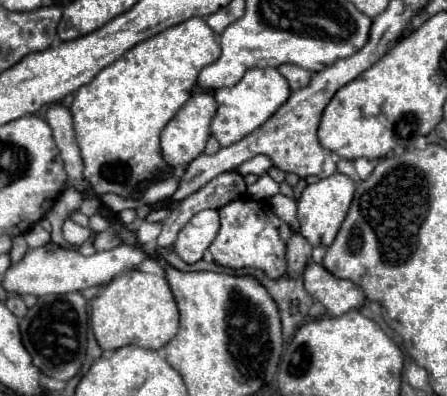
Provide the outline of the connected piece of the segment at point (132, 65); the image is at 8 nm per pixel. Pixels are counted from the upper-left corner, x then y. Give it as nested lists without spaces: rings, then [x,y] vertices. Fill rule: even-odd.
[[[195,16],[139,42],[131,50],[127,50],[119,60],[103,68],[89,84],[77,90],[71,104],[75,138],[85,162],[83,176],[91,182],[93,190],[99,196],[113,192],[123,198],[139,198],[139,194],[135,194],[135,186],[141,180],[169,178],[171,168],[161,158],[159,134],[163,126],[177,114],[177,110],[191,96],[197,84],[199,70],[211,64],[213,60],[217,60],[219,52],[221,52],[221,46],[217,42],[217,36],[213,34],[213,30],[207,26],[203,18]]]

